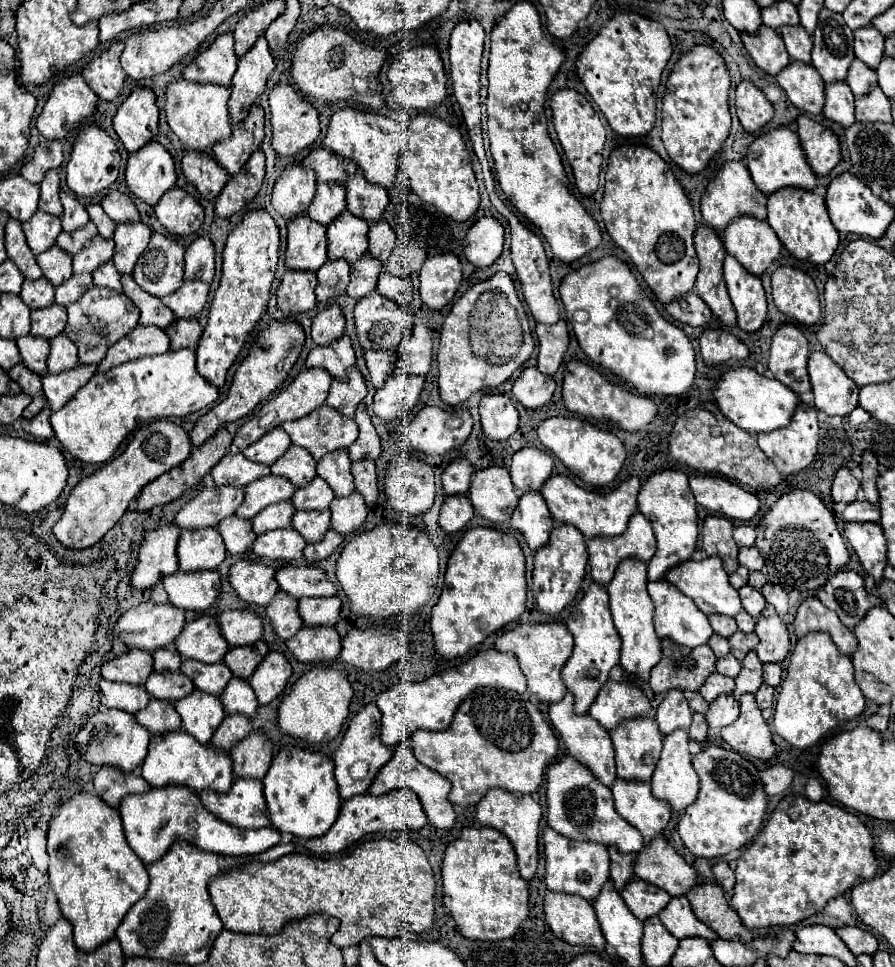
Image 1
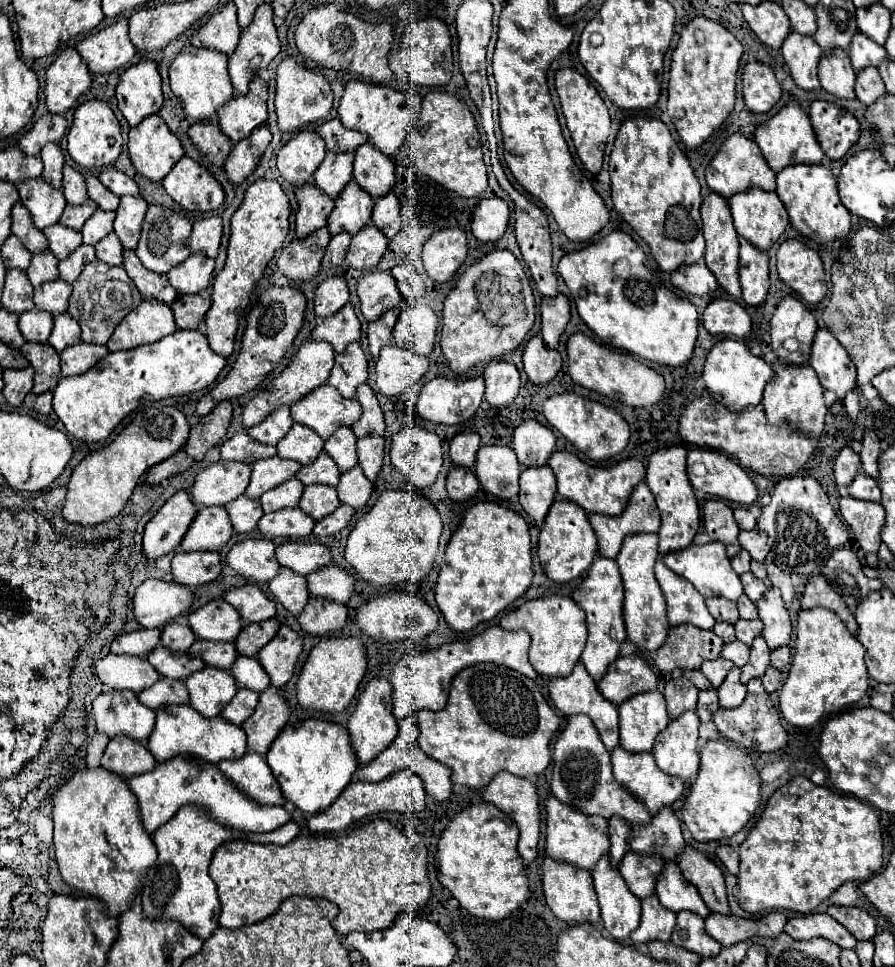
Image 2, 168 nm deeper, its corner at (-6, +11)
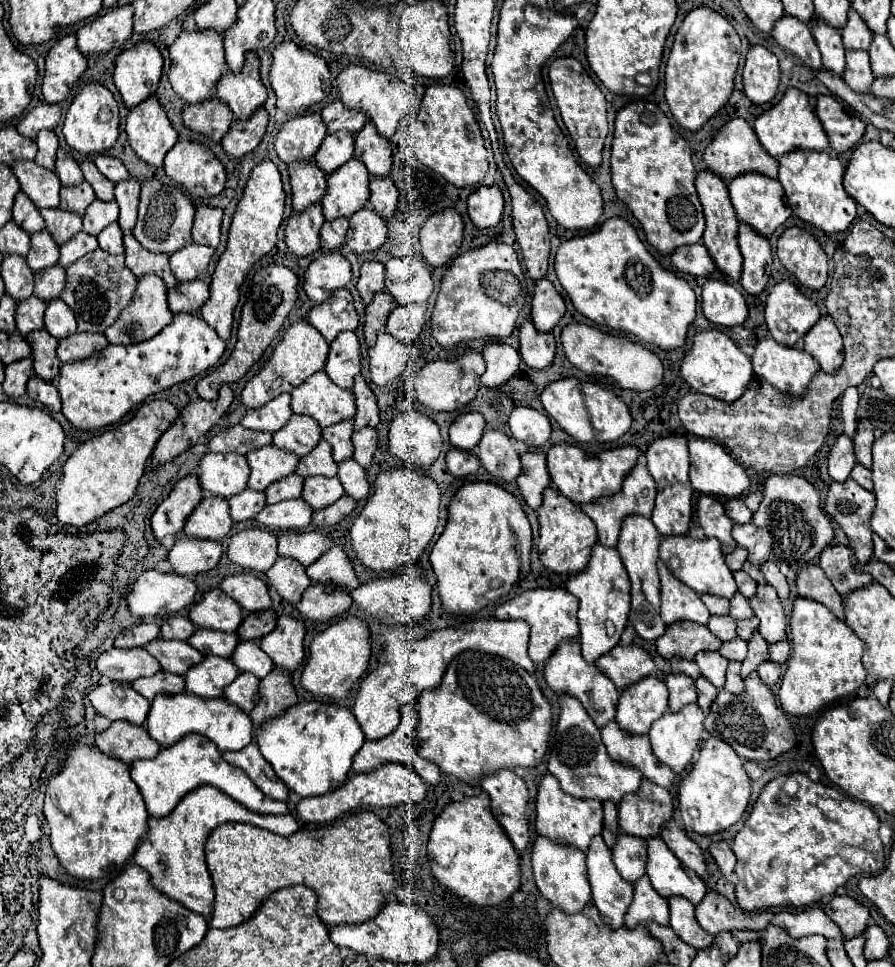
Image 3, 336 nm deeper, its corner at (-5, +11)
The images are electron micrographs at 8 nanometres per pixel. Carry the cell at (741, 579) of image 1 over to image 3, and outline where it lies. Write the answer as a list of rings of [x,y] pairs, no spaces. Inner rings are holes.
[[[737,547],[731,555],[725,557],[725,561],[727,561],[727,567],[731,571],[741,571],[743,569],[743,563],[747,561],[747,551],[743,547]]]

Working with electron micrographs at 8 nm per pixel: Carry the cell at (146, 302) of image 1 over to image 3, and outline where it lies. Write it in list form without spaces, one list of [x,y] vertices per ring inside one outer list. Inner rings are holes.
[[[131,231],[125,233],[123,243],[125,243],[125,265],[133,271],[133,275],[137,275],[137,279],[153,273],[165,281],[167,289],[177,285],[177,279],[173,277],[173,273],[169,269],[169,257],[167,255],[157,255],[157,253],[145,251],[137,243],[137,239],[133,237]]]

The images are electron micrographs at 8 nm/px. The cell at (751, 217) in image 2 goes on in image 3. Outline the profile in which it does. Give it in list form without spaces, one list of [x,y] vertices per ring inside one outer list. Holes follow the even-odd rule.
[[[745,173],[741,177],[735,177],[733,183],[729,183],[729,195],[731,195],[731,203],[739,223],[749,225],[753,231],[757,231],[763,237],[771,237],[775,229],[781,227],[791,215],[791,209],[783,197],[781,183],[775,179],[763,177],[761,173]]]

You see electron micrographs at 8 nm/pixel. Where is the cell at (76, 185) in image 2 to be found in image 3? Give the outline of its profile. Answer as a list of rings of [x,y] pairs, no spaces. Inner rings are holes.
[[[59,149],[59,153],[57,153],[57,175],[65,187],[77,187],[83,179],[83,173],[81,173],[81,167],[77,165],[77,161],[73,157],[69,157],[63,149]]]

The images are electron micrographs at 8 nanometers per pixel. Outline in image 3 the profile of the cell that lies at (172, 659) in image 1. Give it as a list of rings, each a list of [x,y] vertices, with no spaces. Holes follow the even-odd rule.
[[[169,615],[163,625],[161,625],[161,639],[179,639],[187,641],[195,633],[195,625],[189,621],[189,617],[179,617],[179,615]]]

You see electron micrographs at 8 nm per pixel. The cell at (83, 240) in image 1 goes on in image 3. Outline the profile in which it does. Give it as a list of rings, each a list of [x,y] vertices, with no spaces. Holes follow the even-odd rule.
[[[83,181],[79,187],[63,187],[61,189],[61,209],[63,211],[71,211],[71,213],[77,213],[77,215],[85,215],[85,209],[95,201],[95,191],[93,187]]]

